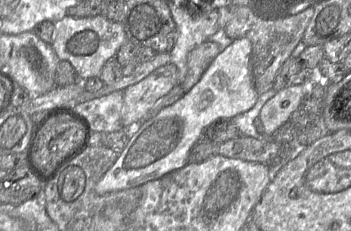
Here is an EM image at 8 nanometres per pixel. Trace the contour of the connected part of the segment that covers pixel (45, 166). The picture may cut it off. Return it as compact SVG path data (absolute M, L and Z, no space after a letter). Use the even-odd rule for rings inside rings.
M68 114L51 117L36 137L32 161L48 177L62 159L83 145L85 137L84 126L74 117Z

